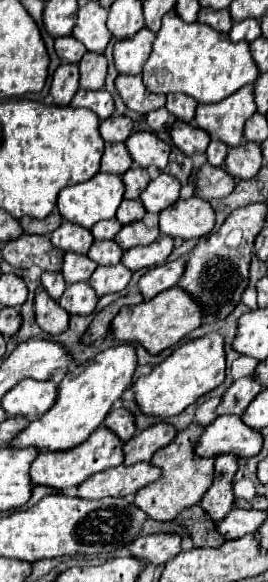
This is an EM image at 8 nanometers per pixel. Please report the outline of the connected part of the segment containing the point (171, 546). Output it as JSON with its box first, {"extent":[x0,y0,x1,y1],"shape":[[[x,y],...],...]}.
{"extent":[127,534,181,566],"shape":[[[149,534],[149,536],[135,538],[127,548],[129,548],[131,556],[135,556],[147,564],[153,564],[153,566],[163,566],[179,554],[179,550],[181,550],[179,546],[181,546],[179,536]]]}

